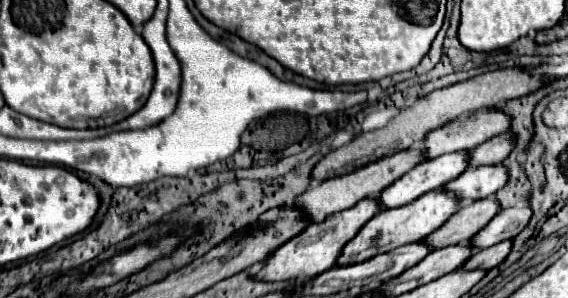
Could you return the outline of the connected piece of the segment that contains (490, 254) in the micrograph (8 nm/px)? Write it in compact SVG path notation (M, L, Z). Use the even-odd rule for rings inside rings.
M504 241L500 245L494 245L492 249L482 249L482 251L474 251L468 261L462 265L462 269L492 269L498 263L504 261L504 255L510 253L510 241Z

